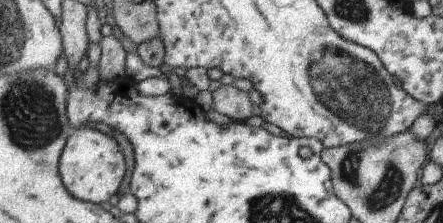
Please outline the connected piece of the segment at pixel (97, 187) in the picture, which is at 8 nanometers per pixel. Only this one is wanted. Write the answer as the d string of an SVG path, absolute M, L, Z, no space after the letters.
M81 127L69 138L61 163L61 175L73 195L85 201L105 203L119 194L127 175L127 157L119 141L99 129Z

